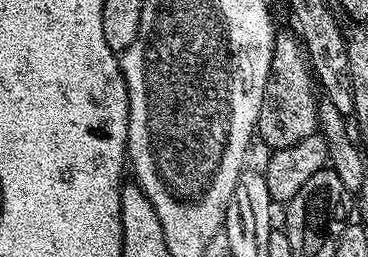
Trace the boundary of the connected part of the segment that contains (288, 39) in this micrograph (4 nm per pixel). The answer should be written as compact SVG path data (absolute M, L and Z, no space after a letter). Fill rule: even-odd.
M277 33L270 60L270 76L266 80L262 96L260 118L256 122L259 141L261 138L268 148L281 150L290 148L290 144L298 144L298 140L306 140L306 136L317 133L318 130L317 105L318 90L314 85L314 75L304 53L304 43L295 33Z

